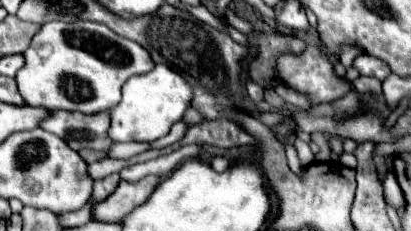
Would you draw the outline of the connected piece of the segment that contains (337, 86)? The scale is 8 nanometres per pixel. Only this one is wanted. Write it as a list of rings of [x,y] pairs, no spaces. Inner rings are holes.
[[[307,43],[307,47],[299,55],[293,55],[293,53],[279,55],[277,57],[277,75],[283,85],[307,95],[313,105],[335,101],[351,91],[351,83],[345,77],[339,77],[335,73],[329,55],[319,45],[313,45],[313,43]],[[279,71],[281,71],[281,75],[279,75]]]

